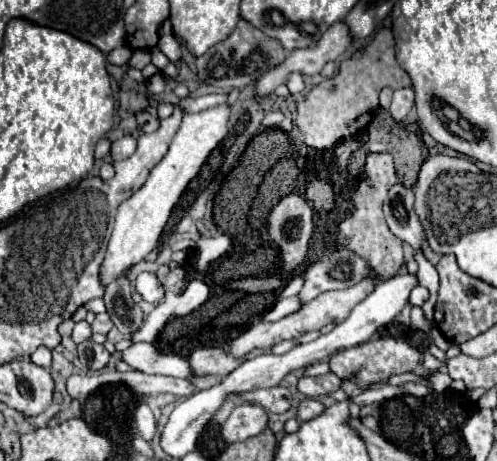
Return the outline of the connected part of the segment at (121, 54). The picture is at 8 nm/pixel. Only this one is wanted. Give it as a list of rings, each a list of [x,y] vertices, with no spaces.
[[[120,46],[116,50],[112,50],[108,56],[106,56],[106,62],[108,64],[114,64],[114,66],[122,66],[130,60],[130,48],[128,46]]]

